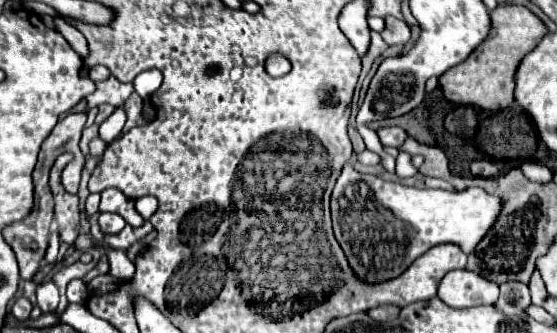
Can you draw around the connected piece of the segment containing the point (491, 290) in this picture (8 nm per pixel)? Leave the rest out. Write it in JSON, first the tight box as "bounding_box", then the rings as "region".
{"bounding_box":[437,269,499,307],"region":[[[455,269],[441,279],[437,297],[449,307],[495,305],[499,299],[499,287],[483,277],[477,277],[473,271]]]}

